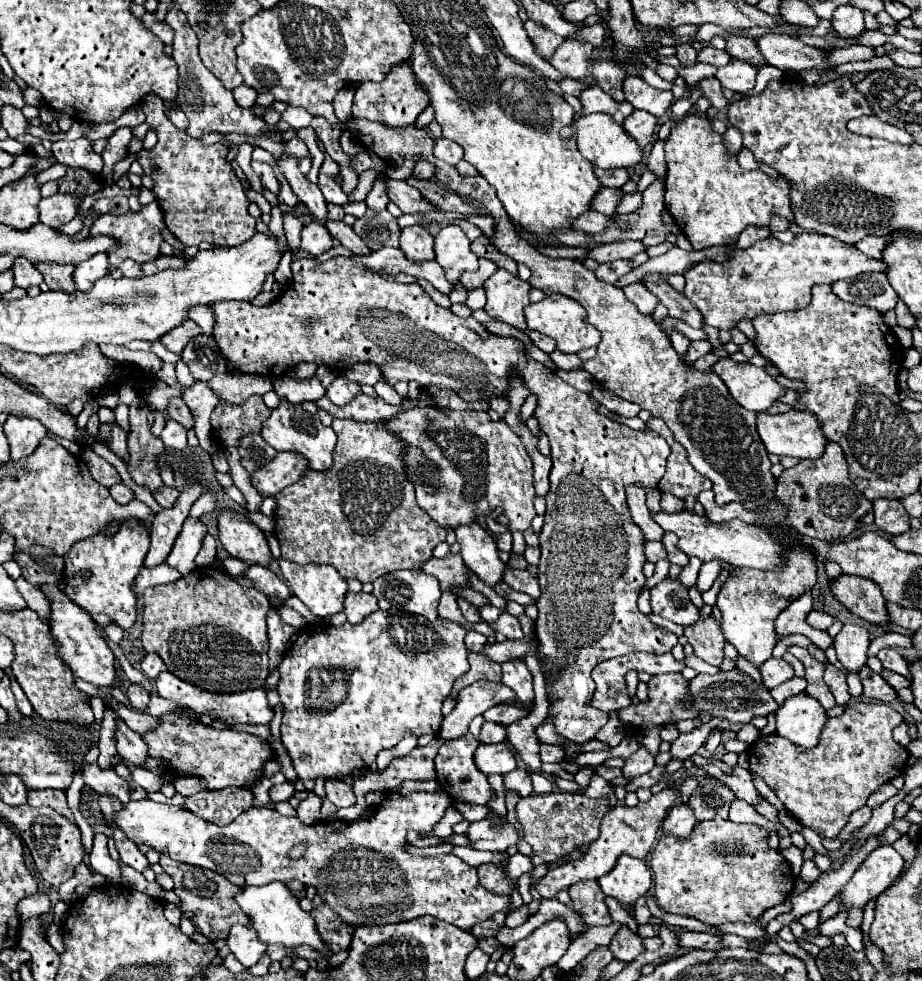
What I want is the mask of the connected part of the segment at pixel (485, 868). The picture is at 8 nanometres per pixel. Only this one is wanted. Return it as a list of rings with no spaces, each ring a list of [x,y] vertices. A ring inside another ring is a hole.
[[[508,861],[484,863],[478,867],[478,879],[480,879],[482,887],[486,887],[492,895],[510,897],[514,893],[514,889],[518,887],[516,881],[510,881],[506,877],[506,865],[508,865]]]

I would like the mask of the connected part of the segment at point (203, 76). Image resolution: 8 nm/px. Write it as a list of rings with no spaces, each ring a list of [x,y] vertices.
[[[172,3],[166,11],[166,19],[164,19],[172,29],[174,29],[174,61],[178,63],[178,73],[180,73],[180,91],[178,91],[178,107],[186,113],[190,127],[188,133],[192,137],[202,137],[206,133],[246,133],[246,135],[270,135],[278,141],[278,135],[282,133],[264,133],[264,119],[254,117],[252,109],[242,109],[238,107],[238,103],[234,103],[232,91],[228,91],[202,63],[200,55],[198,55],[198,37],[192,31],[192,27],[186,21],[186,15],[182,13],[182,9]]]

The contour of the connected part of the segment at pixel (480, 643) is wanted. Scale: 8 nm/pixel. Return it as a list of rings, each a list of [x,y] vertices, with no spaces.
[[[468,631],[466,633],[466,639],[464,639],[464,643],[466,643],[466,647],[468,647],[468,651],[480,651],[486,643],[488,643],[488,639],[482,635],[482,633],[476,633],[476,631]]]

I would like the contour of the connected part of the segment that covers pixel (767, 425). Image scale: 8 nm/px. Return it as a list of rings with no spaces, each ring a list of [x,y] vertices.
[[[790,409],[784,415],[758,413],[756,415],[756,429],[758,429],[758,435],[760,435],[762,443],[766,445],[768,453],[774,453],[780,457],[788,455],[788,457],[798,457],[798,459],[818,459],[824,453],[824,447],[828,443],[818,427],[818,419],[810,411],[804,413],[798,409]]]

